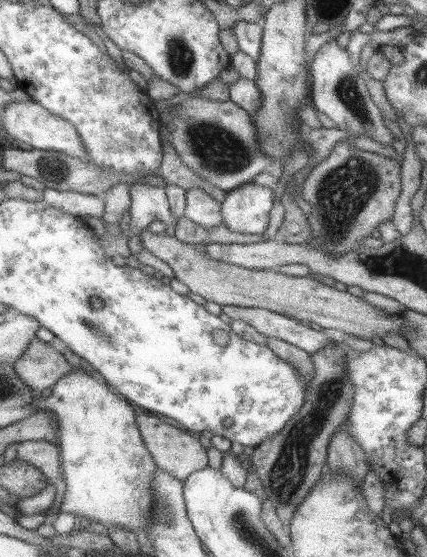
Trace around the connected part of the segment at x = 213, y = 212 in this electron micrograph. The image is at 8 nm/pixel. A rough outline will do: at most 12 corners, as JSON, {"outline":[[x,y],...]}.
{"outline":[[204,188],[186,190],[185,219],[223,224],[221,203]]}

